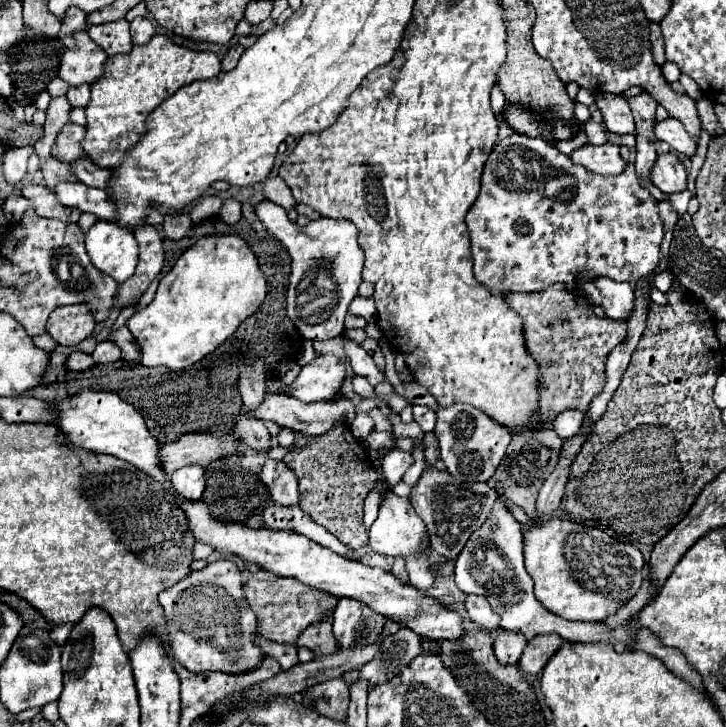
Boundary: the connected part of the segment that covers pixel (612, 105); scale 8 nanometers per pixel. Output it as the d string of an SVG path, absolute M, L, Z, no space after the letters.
M600 94L596 106L604 116L604 124L616 134L636 134L630 106L622 94Z

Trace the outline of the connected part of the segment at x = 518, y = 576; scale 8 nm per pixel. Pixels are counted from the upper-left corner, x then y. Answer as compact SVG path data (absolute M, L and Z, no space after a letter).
M498 498L492 512L490 512L490 516L488 516L488 520L470 536L470 540L462 548L460 556L456 558L454 580L456 580L458 588L464 594L482 594L482 596L486 596L490 600L492 608L500 614L500 628L518 630L528 640L538 636L538 634L552 634L554 632L554 634L560 634L562 638L566 638L570 642L608 642L608 644L622 642L622 644L628 646L628 650L642 650L642 652L648 652L648 654L660 658L672 674L686 680L694 688L702 690L702 694L706 698L710 698L704 684L702 684L702 678L686 662L686 656L678 648L674 650L674 648L664 646L658 640L658 636L654 636L648 628L644 628L644 626L636 628L634 626L636 618L630 618L626 624L620 624L618 628L610 628L606 622L570 622L570 620L564 620L560 616L554 616L554 614L546 612L546 608L542 608L542 604L538 604L538 600L534 596L532 578L528 576L528 572L524 568L522 548L524 548L524 540L522 540L520 524L512 518L508 508Z

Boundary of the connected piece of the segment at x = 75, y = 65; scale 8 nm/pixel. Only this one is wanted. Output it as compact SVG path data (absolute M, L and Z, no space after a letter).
M76 32L76 48L66 50L60 62L58 76L66 80L70 86L80 86L80 84L94 84L102 74L106 66L106 52L90 40L88 32Z

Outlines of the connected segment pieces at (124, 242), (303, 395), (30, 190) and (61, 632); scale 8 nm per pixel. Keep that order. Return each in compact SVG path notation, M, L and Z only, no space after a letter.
M96 220L86 232L86 252L92 264L116 282L128 280L138 264L138 242L134 232L106 220Z
M326 354L302 366L300 374L294 378L290 386L286 386L284 382L276 382L276 378L272 378L270 384L302 402L318 402L330 400L340 390L344 376L346 376L344 364L332 354Z
M28 184L22 188L22 196L34 200L36 212L46 218L56 218L62 222L78 222L78 218L82 214L82 212L78 212L78 208L66 208L64 204L58 204L58 198L46 186Z
M60 624L60 626L54 626L54 628L50 630L52 640L54 640L56 644L62 646L62 642L66 642L66 638L68 638L68 634L70 634L70 628L72 628L72 624Z

